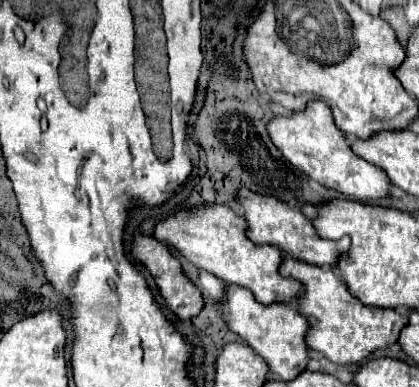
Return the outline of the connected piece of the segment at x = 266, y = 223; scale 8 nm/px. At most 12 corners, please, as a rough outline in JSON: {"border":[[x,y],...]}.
{"border":[[247,188],[253,242],[275,244],[291,258],[335,268],[349,240],[321,238],[299,210]]}

